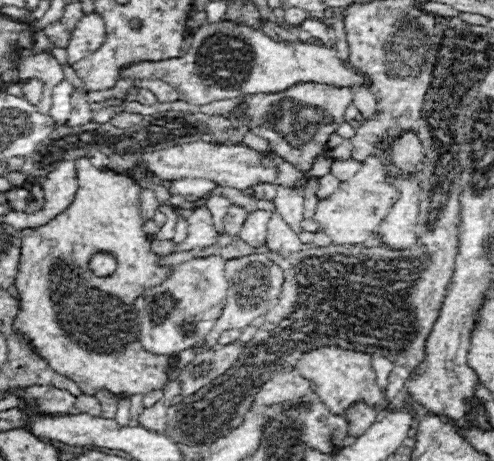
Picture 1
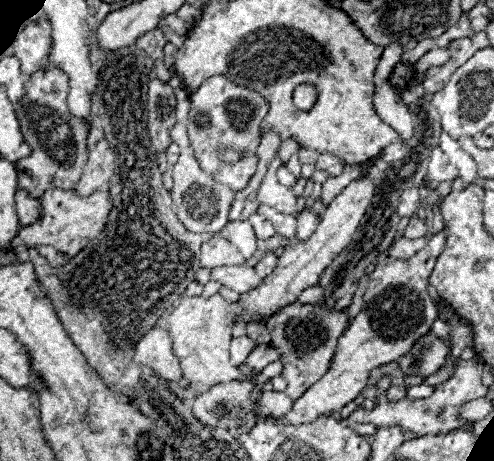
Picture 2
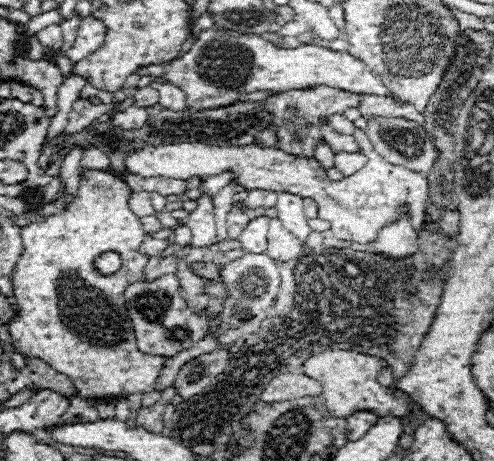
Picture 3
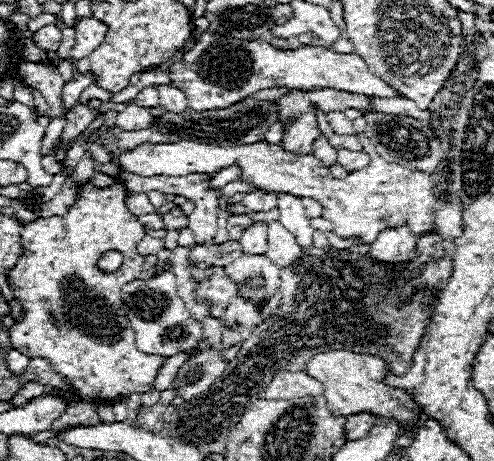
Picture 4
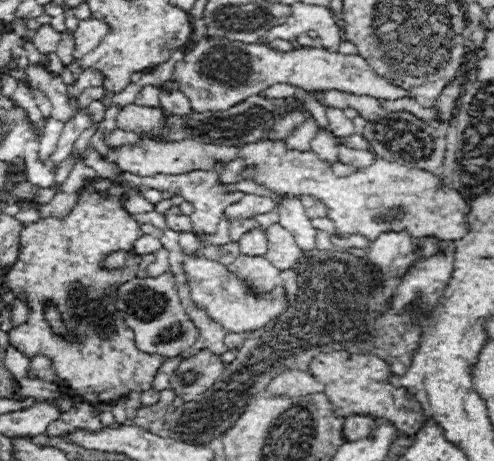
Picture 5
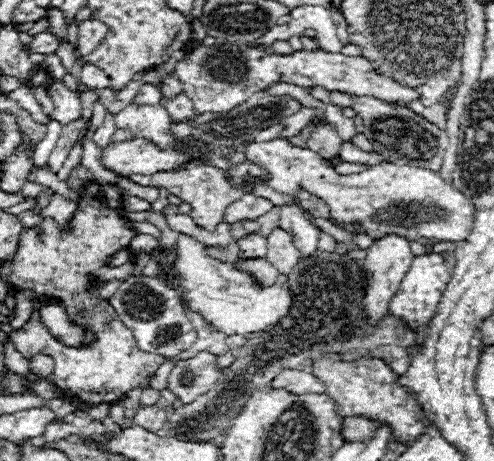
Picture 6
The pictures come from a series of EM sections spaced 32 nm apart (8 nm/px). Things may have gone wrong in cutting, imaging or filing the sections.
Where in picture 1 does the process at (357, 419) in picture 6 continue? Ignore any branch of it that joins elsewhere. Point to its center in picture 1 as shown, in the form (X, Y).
(360, 417)

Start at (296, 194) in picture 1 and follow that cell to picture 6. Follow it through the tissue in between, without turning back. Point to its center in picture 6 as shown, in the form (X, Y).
(305, 235)

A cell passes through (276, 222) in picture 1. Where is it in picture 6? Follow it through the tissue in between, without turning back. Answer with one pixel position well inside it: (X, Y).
(281, 251)

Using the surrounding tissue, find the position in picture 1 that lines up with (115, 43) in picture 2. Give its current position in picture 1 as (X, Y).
(174, 448)

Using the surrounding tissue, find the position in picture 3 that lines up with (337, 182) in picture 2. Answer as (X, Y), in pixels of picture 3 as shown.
(155, 187)

